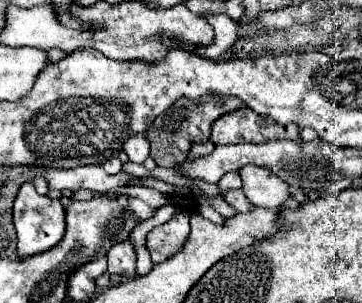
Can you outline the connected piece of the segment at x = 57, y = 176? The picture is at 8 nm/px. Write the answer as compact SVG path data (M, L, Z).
M86 164L86 166L78 166L78 168L38 168L38 166L30 166L42 172L42 176L48 182L48 188L56 188L56 190L78 190L78 188L86 188L92 190L96 194L104 194L122 186L128 186L130 180L134 178L132 174L126 174L124 170L120 170L118 174L110 176L104 172L104 168L100 164Z

